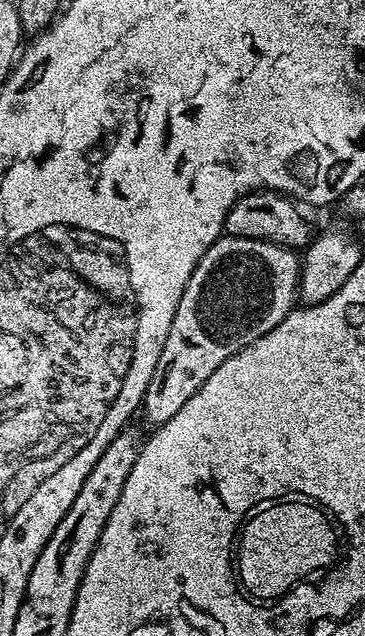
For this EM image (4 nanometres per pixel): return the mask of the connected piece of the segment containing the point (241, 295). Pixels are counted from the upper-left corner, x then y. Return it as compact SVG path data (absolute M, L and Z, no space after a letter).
M232 235L221 237L205 252L185 285L185 293L181 293L181 301L177 301L177 313L173 313L161 357L157 357L157 369L153 369L153 377L143 394L141 415L151 422L152 428L175 416L181 405L185 405L185 401L213 377L216 369L233 357L233 353L269 333L269 329L276 327L293 310L299 294L300 262L300 256L290 247Z

